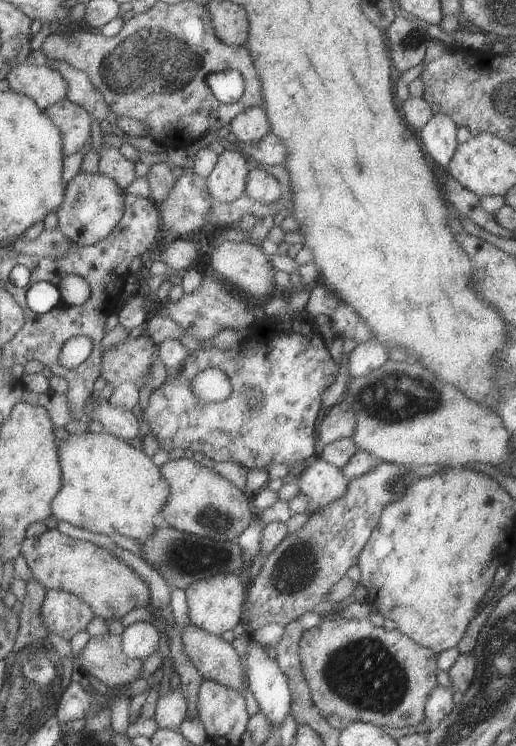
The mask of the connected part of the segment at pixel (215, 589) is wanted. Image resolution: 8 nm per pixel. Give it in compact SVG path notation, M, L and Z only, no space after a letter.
M219 573L185 587L192 626L218 636L222 636L226 630L233 630L236 624L242 621L242 610L244 610L244 600L246 600L245 585L243 575Z

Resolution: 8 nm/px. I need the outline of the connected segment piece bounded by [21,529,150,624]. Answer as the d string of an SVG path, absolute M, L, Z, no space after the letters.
M56 530L46 531L38 538L25 537L21 544L24 556L33 577L47 589L64 590L82 598L96 616L111 624L134 608L150 607L148 584L110 550L90 541L64 535Z

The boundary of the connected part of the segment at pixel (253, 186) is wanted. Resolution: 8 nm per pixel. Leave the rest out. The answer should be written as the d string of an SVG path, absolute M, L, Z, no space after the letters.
M256 167L246 176L245 192L260 204L272 204L281 198L282 186L272 174L262 167Z

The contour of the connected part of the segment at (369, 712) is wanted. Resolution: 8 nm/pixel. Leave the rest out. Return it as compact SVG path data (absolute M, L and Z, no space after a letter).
M329 616L319 625L305 630L299 642L299 659L314 704L322 716L338 730L344 730L352 722L364 721L376 726L404 728L416 726L426 720L425 704L431 690L438 686L436 675L439 653L420 646L400 630L376 627L370 619L346 620Z

